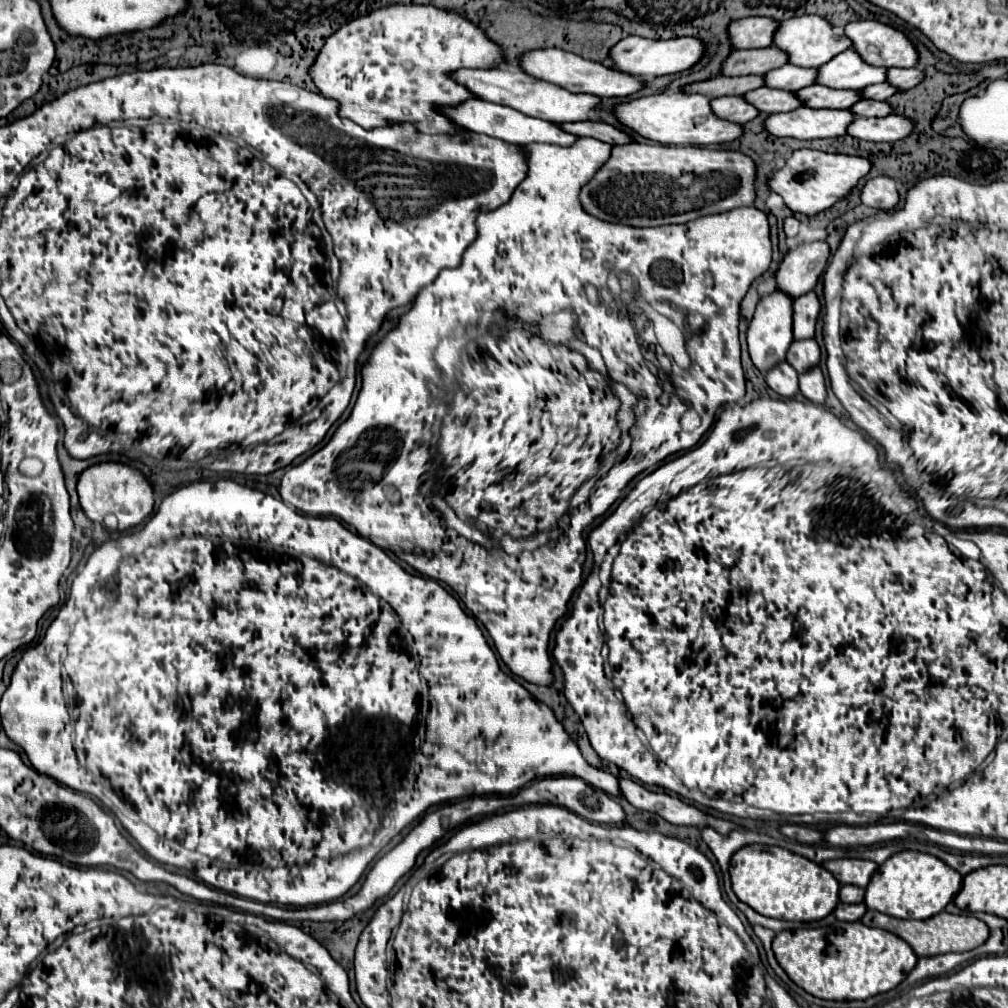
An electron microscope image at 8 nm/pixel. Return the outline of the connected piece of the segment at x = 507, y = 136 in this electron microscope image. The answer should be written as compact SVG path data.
M469 99L453 109L441 109L441 113L445 113L451 121L455 121L457 125L473 131L473 133L483 133L495 139L503 139L507 143L515 143L515 145L531 145L531 143L553 143L553 145L573 145L577 141L577 135L565 133L559 125L555 123L547 123L529 115L521 115L515 109L509 107L501 107L497 103L489 103L489 101L481 101L481 99Z

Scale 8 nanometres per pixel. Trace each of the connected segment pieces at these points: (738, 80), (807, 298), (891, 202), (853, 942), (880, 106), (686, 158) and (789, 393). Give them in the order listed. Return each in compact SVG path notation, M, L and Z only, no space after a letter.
M747 75L747 77L715 77L711 81L701 81L687 85L685 93L701 93L709 97L721 97L721 95L745 95L753 89L765 87L765 79L761 75Z
M815 291L805 293L793 301L793 335L795 339L807 339L815 335L815 323L821 311L821 303Z
M885 175L869 179L861 191L861 201L863 201L863 205L879 209L879 211L895 209L899 203L899 193L897 193L895 181Z
M835 923L833 927L781 931L773 939L773 953L785 973L819 999L867 999L897 987L915 967L913 949L897 935L863 923Z
M863 99L857 105L853 105L851 111L859 117L885 117L893 113L893 107L887 101L865 101Z
M615 145L609 161L597 171L597 175L581 189L583 209L599 219L611 223L623 223L631 227L657 227L671 223L687 223L703 215L723 213L743 205L755 203L755 179L757 163L737 151L705 149L705 147L677 147L677 145Z
M781 361L773 369L769 369L765 381L781 397L795 397L799 391L799 375L787 361Z

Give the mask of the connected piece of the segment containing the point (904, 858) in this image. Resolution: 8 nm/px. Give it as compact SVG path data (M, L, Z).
M901 851L889 857L873 873L865 889L865 905L897 919L929 919L953 901L961 885L963 877L941 859L919 851Z

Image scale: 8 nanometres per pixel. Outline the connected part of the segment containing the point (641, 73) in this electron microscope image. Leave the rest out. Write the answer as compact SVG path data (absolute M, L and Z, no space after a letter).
M625 37L611 49L611 59L619 71L631 73L635 77L661 77L661 75L675 75L691 69L701 61L701 53L705 53L705 41L697 37L677 37L669 41L661 39L645 39L645 37Z

